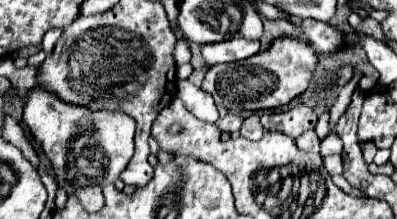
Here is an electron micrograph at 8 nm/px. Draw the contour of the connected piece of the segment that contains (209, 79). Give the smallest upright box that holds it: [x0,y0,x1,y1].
[201,37,319,113]

